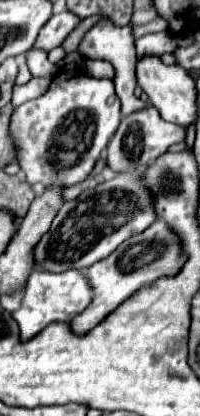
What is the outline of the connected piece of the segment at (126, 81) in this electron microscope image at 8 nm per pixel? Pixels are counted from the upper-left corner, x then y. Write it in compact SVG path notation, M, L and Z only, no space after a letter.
M108 20L96 24L86 36L84 40L80 42L78 46L78 54L84 56L84 58L100 58L100 60L108 60L112 62L112 66L116 68L116 78L114 78L114 84L116 84L116 94L122 102L122 114L132 114L132 112L138 112L142 108L146 108L148 104L142 102L140 98L134 96L134 88L136 88L136 76L134 76L134 66L136 66L136 52L134 52L134 36L132 36L132 26L126 24L126 26L116 26Z

